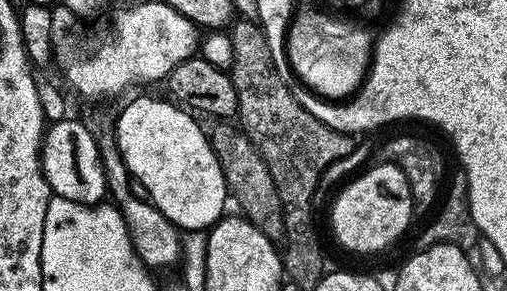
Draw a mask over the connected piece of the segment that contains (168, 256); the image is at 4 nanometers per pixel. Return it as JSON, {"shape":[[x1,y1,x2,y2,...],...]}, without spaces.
{"shape":[[104,142,101,147,101,158,103,160,103,172,107,178,107,190,110,198,115,198,114,206,117,208,120,220,129,237,133,241,133,249,137,253,137,257,149,269,155,267,171,267,175,262,180,262,181,256,184,254,183,240,180,228,169,221,169,217,165,217,158,211,154,205,141,201,140,198,133,197,131,190,132,178,127,172,127,166,123,164,123,158,118,147,114,142]]}

